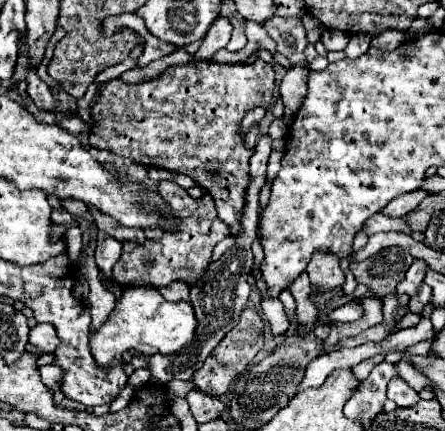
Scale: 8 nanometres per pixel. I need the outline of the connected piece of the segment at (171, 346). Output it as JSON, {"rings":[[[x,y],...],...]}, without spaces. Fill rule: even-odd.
{"rings":[[[128,287],[122,291],[122,297],[116,299],[116,307],[102,323],[102,327],[92,333],[90,351],[94,361],[100,367],[106,367],[122,353],[136,349],[140,345],[154,347],[154,351],[164,355],[176,353],[192,343],[194,331],[196,331],[196,317],[192,313],[190,303],[166,301],[152,287]]]}

